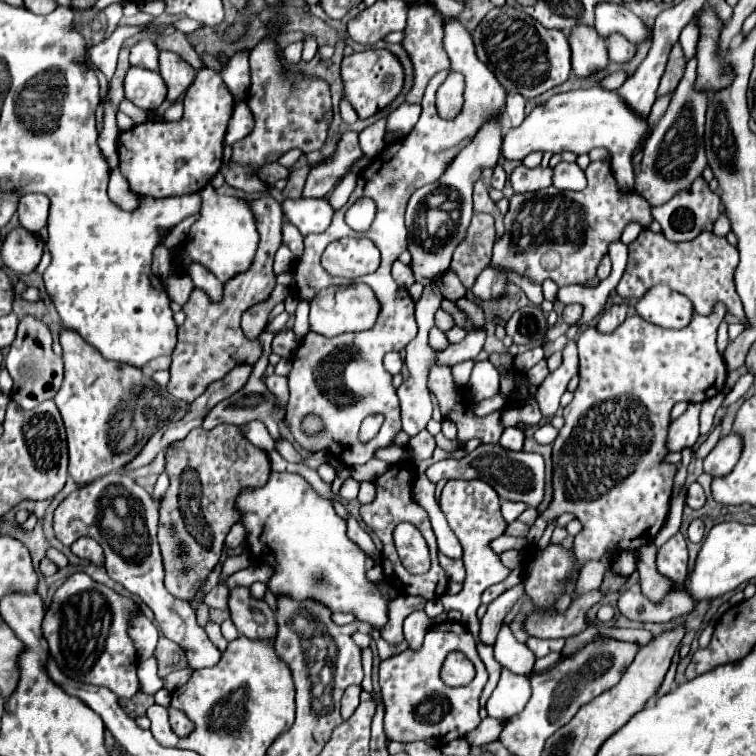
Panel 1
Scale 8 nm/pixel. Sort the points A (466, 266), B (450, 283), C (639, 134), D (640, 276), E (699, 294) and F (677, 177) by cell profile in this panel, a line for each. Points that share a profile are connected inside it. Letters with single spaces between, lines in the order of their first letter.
A
B
C
D E
F

